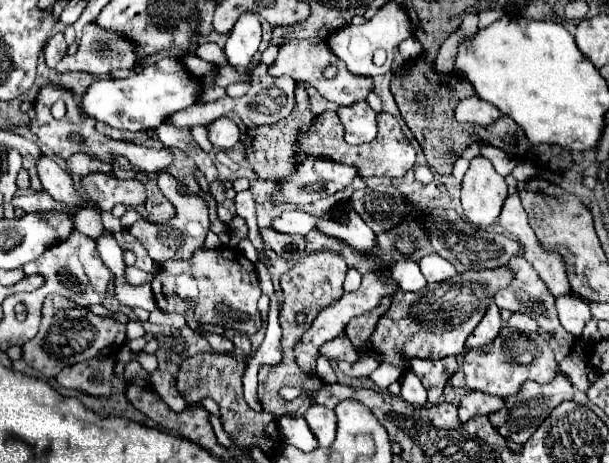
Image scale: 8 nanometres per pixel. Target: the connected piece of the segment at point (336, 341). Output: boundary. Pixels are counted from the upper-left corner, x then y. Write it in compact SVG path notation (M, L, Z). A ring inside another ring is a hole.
M345 332L335 336L331 342L323 344L319 348L319 356L325 356L327 360L345 360L345 362L355 362L359 358Z

